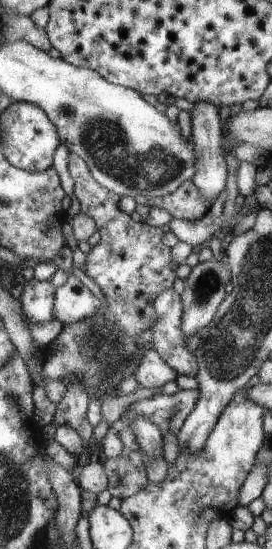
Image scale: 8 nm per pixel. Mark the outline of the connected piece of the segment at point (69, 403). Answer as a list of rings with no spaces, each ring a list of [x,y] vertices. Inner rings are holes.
[[[80,381],[65,384],[68,390],[64,393],[63,399],[55,404],[52,427],[72,427],[82,437],[85,448],[90,449],[94,427],[87,419],[87,408],[91,403],[89,389]]]

